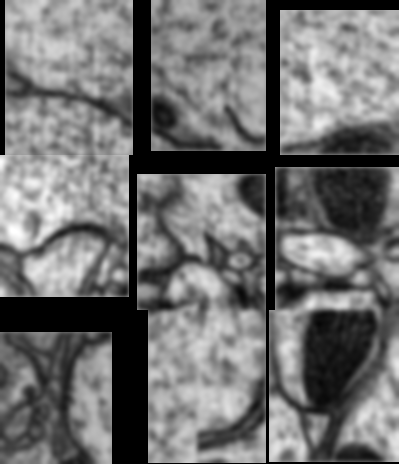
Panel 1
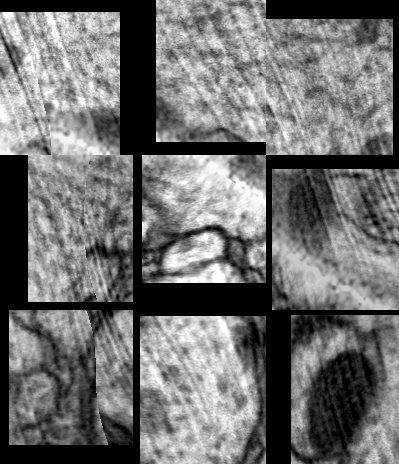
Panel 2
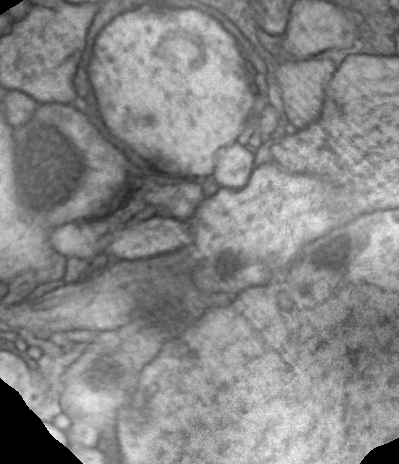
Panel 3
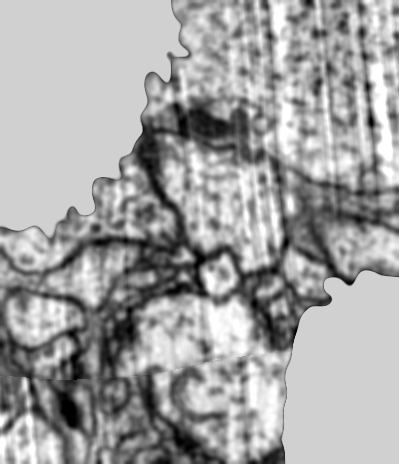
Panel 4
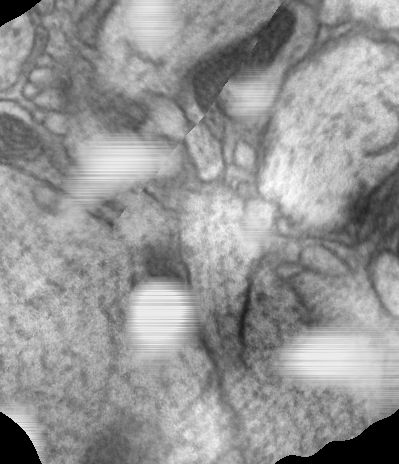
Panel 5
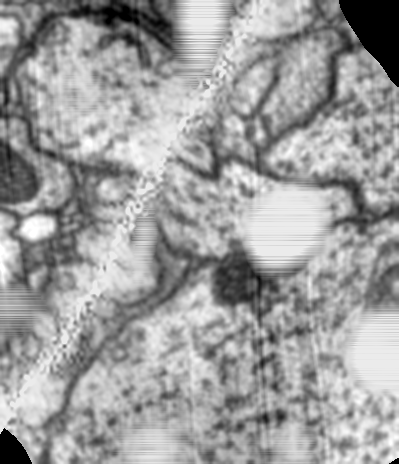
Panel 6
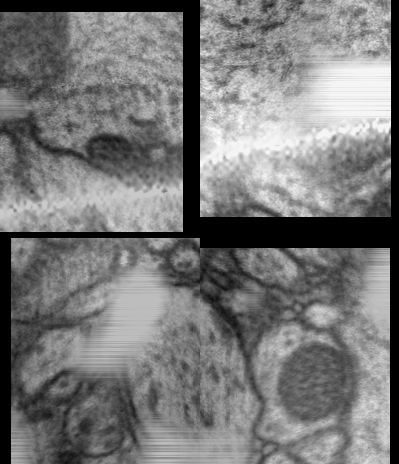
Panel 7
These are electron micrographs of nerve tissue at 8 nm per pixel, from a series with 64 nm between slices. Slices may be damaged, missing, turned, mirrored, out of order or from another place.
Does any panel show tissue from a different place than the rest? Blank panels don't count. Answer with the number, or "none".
none

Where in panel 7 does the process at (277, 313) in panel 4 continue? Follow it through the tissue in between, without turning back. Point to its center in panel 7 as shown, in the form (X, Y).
(235, 301)

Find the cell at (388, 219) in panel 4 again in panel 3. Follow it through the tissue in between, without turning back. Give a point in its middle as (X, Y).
(106, 342)

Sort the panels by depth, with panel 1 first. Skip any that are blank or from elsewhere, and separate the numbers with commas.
1, 2, 3, 4, 5, 6, 7

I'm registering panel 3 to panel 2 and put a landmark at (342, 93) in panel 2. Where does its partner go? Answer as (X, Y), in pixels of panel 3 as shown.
(218, 432)

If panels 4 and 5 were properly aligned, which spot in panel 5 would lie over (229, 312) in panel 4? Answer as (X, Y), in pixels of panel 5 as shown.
(278, 177)

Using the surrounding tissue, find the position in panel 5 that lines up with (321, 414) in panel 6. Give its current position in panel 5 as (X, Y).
(28, 363)

